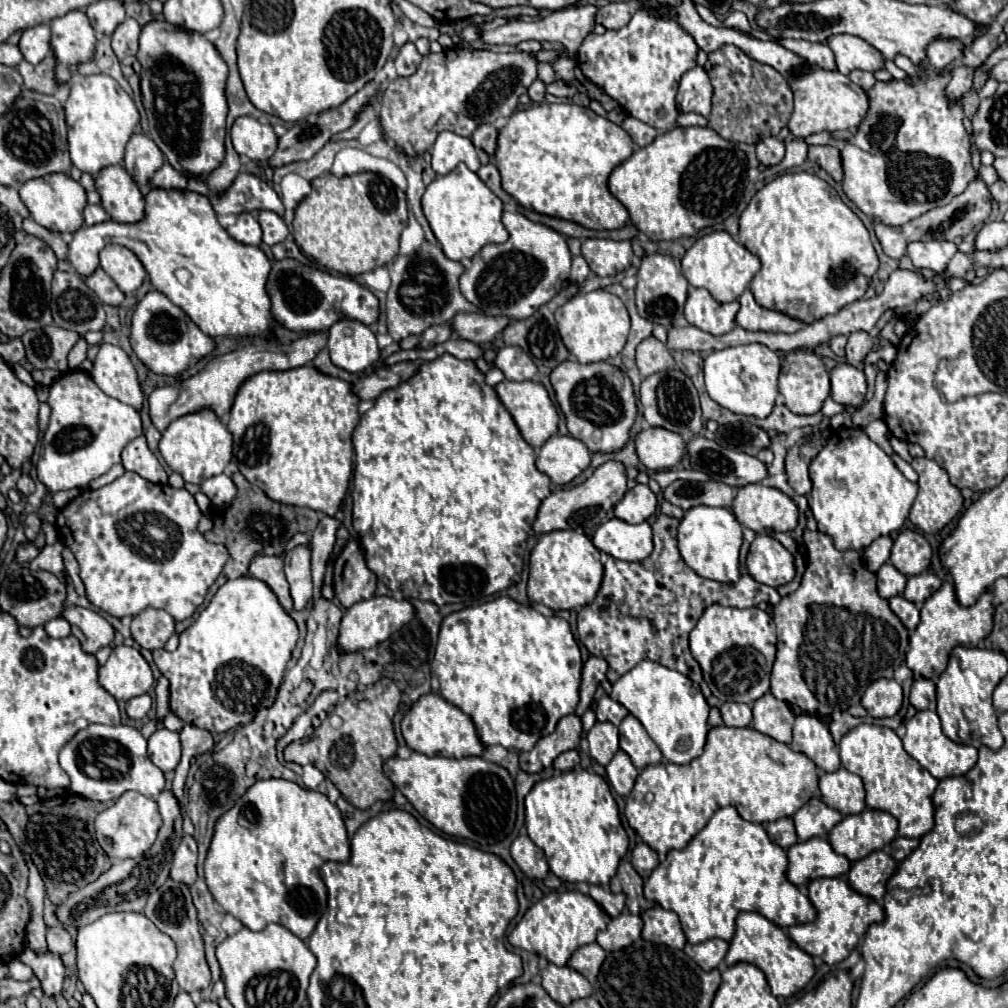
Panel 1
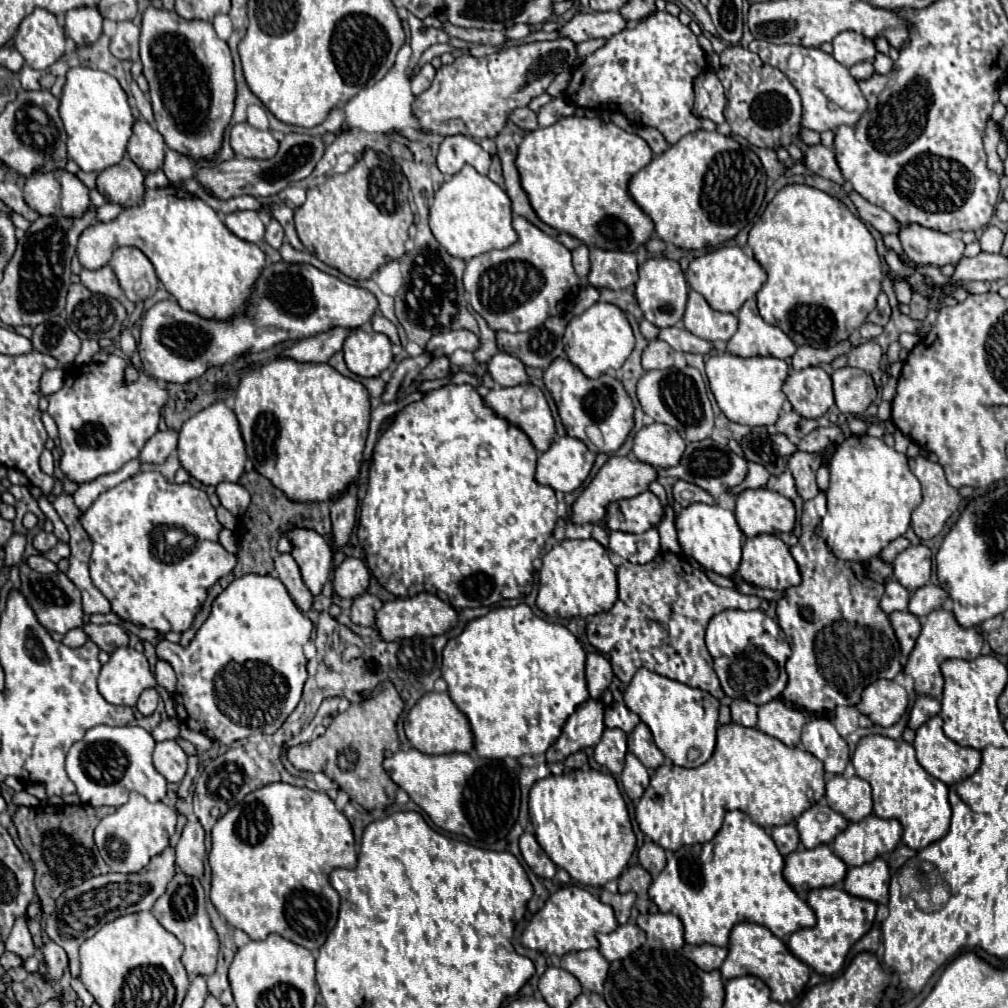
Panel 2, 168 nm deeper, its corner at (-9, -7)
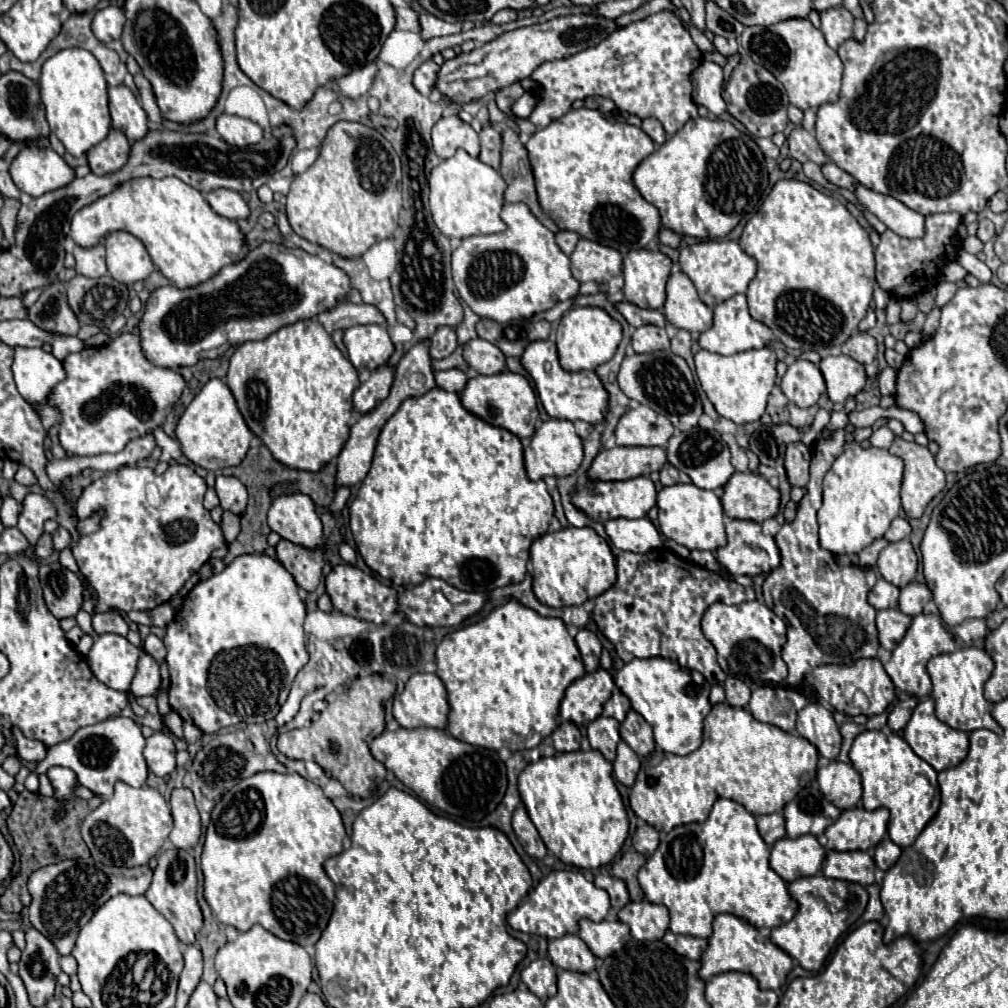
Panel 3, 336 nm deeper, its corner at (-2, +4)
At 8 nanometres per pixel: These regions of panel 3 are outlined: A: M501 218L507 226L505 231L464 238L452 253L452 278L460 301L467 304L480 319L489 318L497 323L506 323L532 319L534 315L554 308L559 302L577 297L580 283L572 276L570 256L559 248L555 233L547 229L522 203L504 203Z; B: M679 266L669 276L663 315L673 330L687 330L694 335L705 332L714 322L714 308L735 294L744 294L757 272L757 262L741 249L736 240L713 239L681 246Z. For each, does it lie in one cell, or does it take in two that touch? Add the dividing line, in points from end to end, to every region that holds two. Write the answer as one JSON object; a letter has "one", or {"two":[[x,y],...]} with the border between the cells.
{"A":"one","B":{"two":[[678,269],[693,284],[698,297],[713,309]]}}

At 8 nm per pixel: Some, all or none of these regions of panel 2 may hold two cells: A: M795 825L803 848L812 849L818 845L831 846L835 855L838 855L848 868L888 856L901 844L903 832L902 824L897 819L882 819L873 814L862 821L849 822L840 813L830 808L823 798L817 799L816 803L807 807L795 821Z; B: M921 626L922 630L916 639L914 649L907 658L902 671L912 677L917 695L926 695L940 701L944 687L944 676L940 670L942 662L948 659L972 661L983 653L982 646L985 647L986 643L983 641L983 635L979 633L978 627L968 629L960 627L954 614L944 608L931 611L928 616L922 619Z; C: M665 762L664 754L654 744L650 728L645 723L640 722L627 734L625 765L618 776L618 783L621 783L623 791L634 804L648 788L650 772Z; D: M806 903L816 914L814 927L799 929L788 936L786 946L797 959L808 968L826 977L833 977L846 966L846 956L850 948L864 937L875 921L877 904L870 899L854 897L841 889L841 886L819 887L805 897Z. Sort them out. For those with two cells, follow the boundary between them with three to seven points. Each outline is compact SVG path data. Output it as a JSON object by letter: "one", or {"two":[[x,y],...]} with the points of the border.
{"A":{"two":[[849,822],[845,829],[833,839],[831,845]]},"B":"one","C":{"two":[[627,752],[631,752],[650,771]]},"D":"one"}

